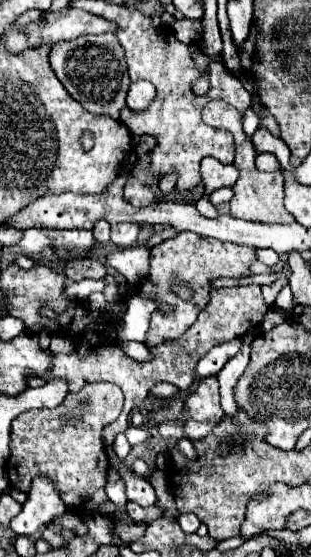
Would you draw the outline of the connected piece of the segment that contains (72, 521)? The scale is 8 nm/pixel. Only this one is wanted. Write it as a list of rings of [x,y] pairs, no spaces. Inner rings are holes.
[[[67,512],[61,517],[54,518],[51,521],[51,524],[54,526],[59,526],[66,530],[75,530],[78,535],[83,536],[87,534],[87,526],[81,521],[81,519],[71,512]]]

